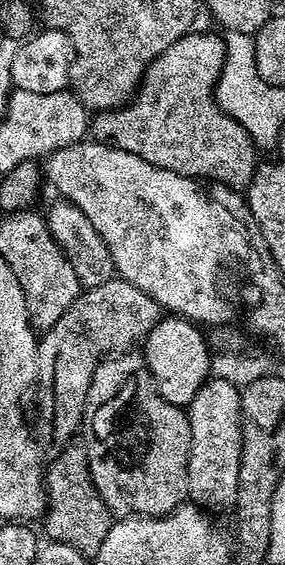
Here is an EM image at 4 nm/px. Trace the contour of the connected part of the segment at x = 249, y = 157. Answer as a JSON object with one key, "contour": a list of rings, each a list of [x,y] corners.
{"contour":[[[191,31],[176,39],[176,43],[168,47],[168,51],[161,53],[147,67],[142,84],[138,86],[138,92],[129,103],[120,109],[99,112],[92,121],[92,137],[93,140],[113,145],[120,151],[140,155],[144,163],[152,163],[164,171],[176,172],[202,183],[217,183],[245,191],[249,189],[254,171],[260,164],[258,153],[254,150],[256,141],[248,135],[248,131],[244,131],[244,127],[240,127],[240,123],[236,123],[236,119],[229,117],[219,107],[218,99],[214,96],[218,77],[226,63],[225,40],[214,33],[198,32]]]}

